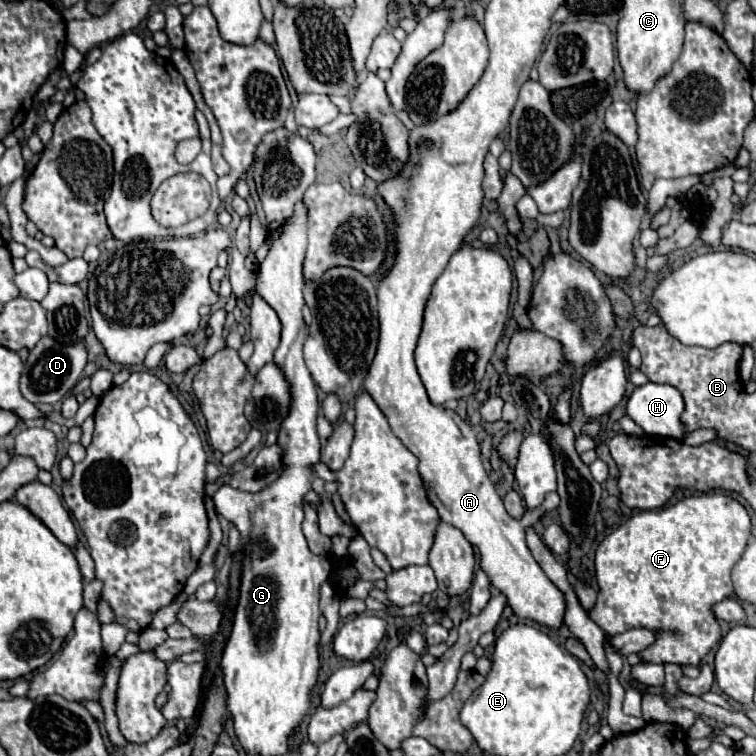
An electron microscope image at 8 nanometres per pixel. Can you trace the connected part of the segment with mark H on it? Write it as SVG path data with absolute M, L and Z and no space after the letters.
M647 383L637 387L627 403L627 415L649 435L683 439L689 435L681 425L685 401L671 385Z

